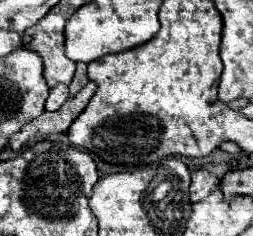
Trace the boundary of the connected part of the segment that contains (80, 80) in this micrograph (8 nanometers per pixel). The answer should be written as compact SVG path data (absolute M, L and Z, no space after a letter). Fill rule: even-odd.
M78 62L76 64L76 74L74 74L74 80L70 84L70 96L74 96L82 86L86 86L88 82L88 76L86 76L86 64L84 62Z

